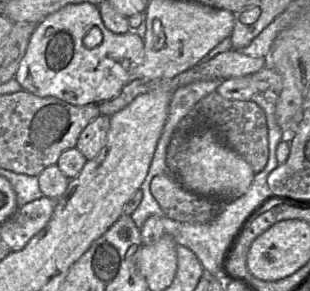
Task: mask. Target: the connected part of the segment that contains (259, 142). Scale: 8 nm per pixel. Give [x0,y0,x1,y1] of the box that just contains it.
[175,91,269,174]

